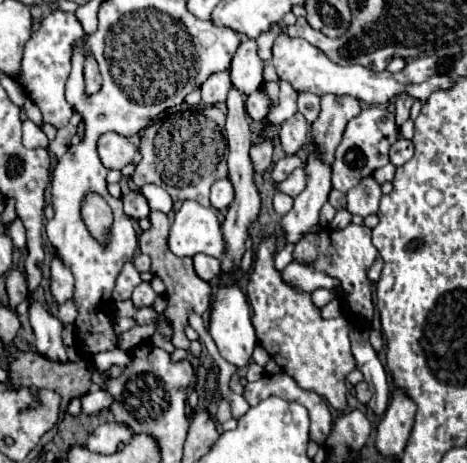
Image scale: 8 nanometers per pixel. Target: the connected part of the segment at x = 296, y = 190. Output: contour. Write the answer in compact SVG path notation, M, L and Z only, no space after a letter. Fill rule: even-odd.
M296 168L284 182L276 184L276 190L296 198L304 190L304 186L306 186L306 172L304 172L304 168Z

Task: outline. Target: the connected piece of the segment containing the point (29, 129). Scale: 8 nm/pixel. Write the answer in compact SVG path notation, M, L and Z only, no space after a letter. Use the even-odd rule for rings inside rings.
M30 118L22 122L22 130L24 130L24 146L26 148L46 148L48 146L48 138Z

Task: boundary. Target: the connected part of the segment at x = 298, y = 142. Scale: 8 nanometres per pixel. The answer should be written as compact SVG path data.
M296 112L292 118L288 118L282 126L280 126L280 144L282 144L282 150L286 154L296 154L306 142L308 142L308 136L310 136L310 124L306 122L306 118Z

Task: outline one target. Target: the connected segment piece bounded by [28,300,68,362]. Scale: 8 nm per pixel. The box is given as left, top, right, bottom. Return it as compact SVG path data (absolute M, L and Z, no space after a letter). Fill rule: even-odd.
M32 300L30 302L30 324L34 328L34 334L36 334L36 346L38 346L38 352L50 360L60 360L60 362L66 362L66 350L64 350L64 344L62 344L62 322L54 316L50 316L44 306L38 302L38 300Z

